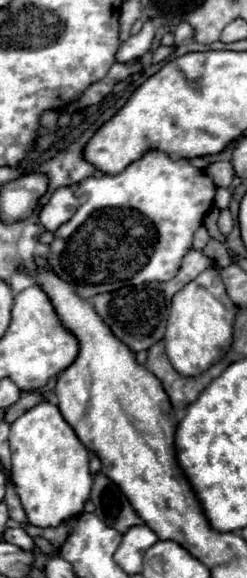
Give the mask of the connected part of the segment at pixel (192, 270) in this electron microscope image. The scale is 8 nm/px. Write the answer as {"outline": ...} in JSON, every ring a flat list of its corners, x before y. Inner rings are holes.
{"outline":[[190,249,184,255,180,271,176,273,174,279,164,281,164,283,144,283,144,285,138,285,138,287,124,287,120,291,96,295,94,297,94,309,100,315,100,319,110,327,110,331,124,345,130,347,130,351,134,351,134,353,146,351,152,343,158,343,164,337,168,307,170,307,170,299,174,297,174,293,180,291,186,283,190,283,196,275,200,275,200,271,204,271,210,265,212,263,210,263,208,257,204,257,196,249]]}

